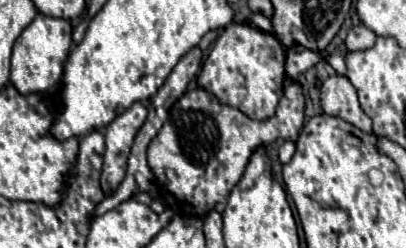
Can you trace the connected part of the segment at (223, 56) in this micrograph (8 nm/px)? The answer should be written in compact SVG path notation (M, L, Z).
M230 22L208 54L198 76L198 84L204 90L212 92L222 104L242 110L248 118L266 120L274 114L282 96L286 76L284 60L286 48L272 34L260 32L248 24Z

